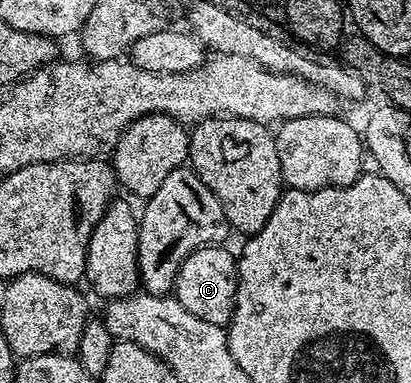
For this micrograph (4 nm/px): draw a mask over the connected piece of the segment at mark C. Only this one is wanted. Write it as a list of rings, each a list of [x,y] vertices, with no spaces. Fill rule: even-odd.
[[[216,244],[194,250],[181,263],[181,272],[177,272],[173,291],[173,296],[179,301],[181,308],[185,308],[185,312],[193,312],[193,316],[224,328],[231,325],[239,287],[239,264],[236,255],[231,255],[227,248],[226,245]]]

